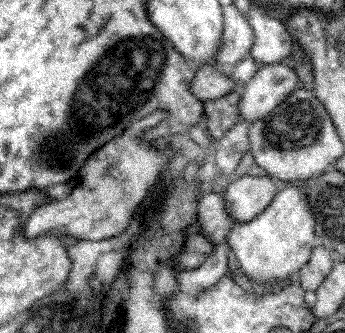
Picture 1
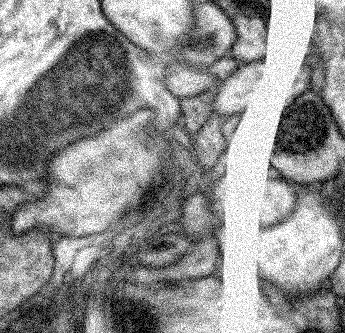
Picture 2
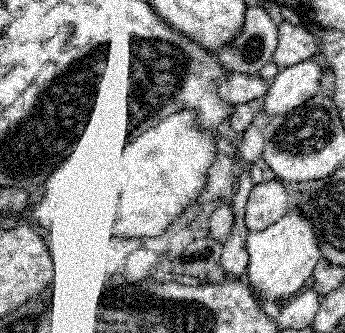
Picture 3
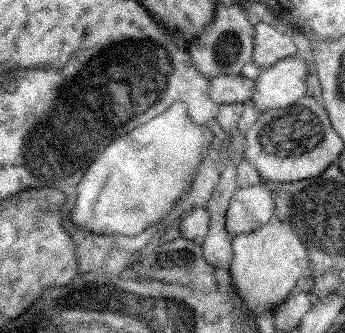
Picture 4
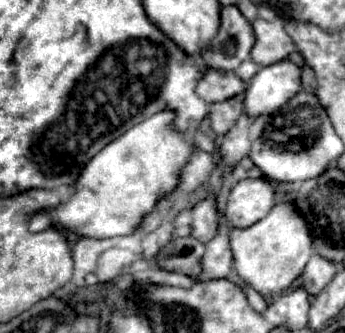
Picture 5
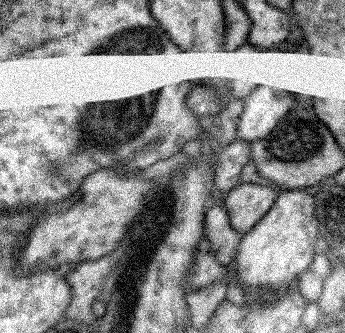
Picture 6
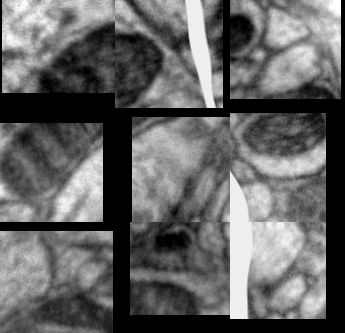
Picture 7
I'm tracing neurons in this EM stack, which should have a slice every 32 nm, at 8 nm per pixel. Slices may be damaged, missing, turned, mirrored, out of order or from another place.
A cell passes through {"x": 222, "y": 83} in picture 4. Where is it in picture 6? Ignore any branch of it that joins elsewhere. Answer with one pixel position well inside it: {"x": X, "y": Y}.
{"x": 201, "y": 101}

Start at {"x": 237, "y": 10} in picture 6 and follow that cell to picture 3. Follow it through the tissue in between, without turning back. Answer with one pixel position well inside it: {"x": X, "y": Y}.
{"x": 259, "y": 39}

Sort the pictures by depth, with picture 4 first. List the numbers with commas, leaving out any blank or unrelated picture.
4, 7, 3, 5, 2, 1, 6

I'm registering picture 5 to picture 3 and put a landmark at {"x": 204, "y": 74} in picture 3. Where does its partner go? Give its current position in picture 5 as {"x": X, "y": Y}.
{"x": 184, "y": 73}

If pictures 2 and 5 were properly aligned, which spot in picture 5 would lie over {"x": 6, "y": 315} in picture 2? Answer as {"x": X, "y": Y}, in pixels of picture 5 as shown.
{"x": 17, "y": 316}

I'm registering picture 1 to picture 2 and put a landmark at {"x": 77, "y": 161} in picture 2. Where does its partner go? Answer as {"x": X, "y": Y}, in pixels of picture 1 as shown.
{"x": 101, "y": 164}

